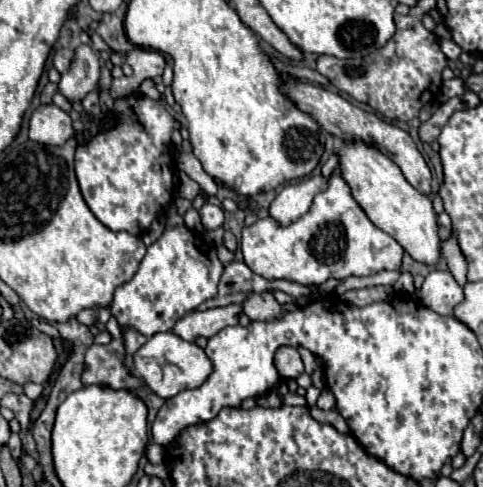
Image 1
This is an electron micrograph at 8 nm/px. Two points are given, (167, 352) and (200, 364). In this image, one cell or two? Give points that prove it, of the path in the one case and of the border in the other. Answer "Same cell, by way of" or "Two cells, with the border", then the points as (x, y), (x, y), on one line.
Same cell, by way of (184, 357)

